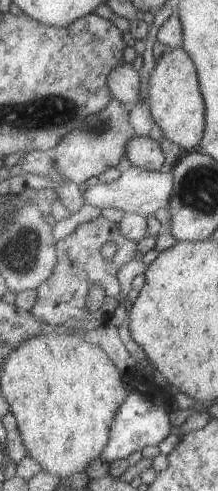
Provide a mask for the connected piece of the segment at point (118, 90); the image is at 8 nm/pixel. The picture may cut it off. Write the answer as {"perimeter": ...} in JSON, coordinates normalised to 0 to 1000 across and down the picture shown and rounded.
{"perimeter":[[[606,130],[550,132],[500,155],[500,173],[532,202],[569,214],[624,214],[647,204],[651,159]]]}

